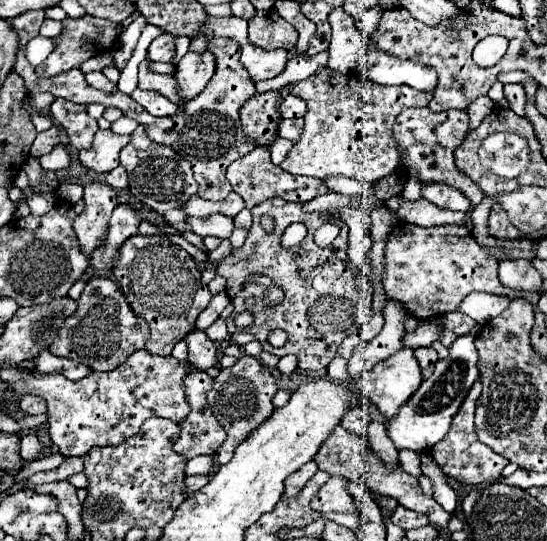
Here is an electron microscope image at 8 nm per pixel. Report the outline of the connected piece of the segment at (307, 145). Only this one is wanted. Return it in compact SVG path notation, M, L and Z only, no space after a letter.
M324 67L322 73L310 75L308 79L288 85L288 93L302 97L308 105L308 113L304 115L306 123L300 139L288 151L280 167L292 175L308 175L308 177L322 177L322 179L344 175L344 177L358 179L362 183L380 181L398 167L398 151L392 139L392 123L402 109L426 107L432 99L432 91L418 91L408 85L398 85L398 87L376 85L370 79L364 79L360 75L344 75L330 67Z

